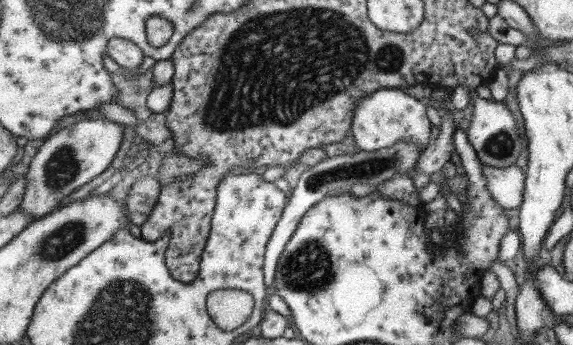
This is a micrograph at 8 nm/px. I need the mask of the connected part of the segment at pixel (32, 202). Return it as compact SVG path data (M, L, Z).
M87 118L54 133L39 147L26 173L27 185L21 208L35 220L58 209L60 202L98 178L113 163L122 146L126 125L106 119Z

